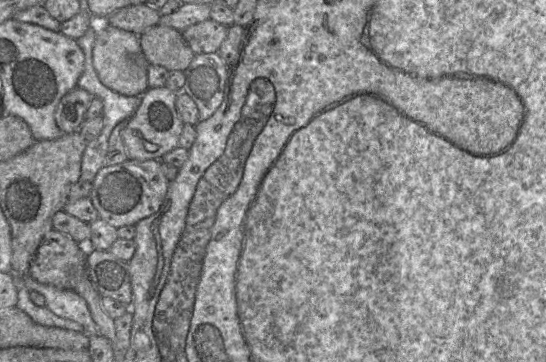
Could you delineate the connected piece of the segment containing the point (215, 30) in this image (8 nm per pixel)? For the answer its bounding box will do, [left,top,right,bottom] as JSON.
[182,19,228,55]

